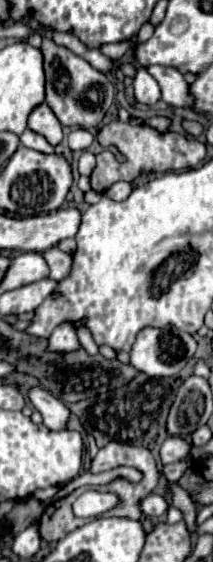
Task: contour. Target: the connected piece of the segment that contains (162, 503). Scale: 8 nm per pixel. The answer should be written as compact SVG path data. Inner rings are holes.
M148 495L148 499L144 499L142 503L142 511L150 517L160 517L162 513L166 513L168 503L162 495Z

